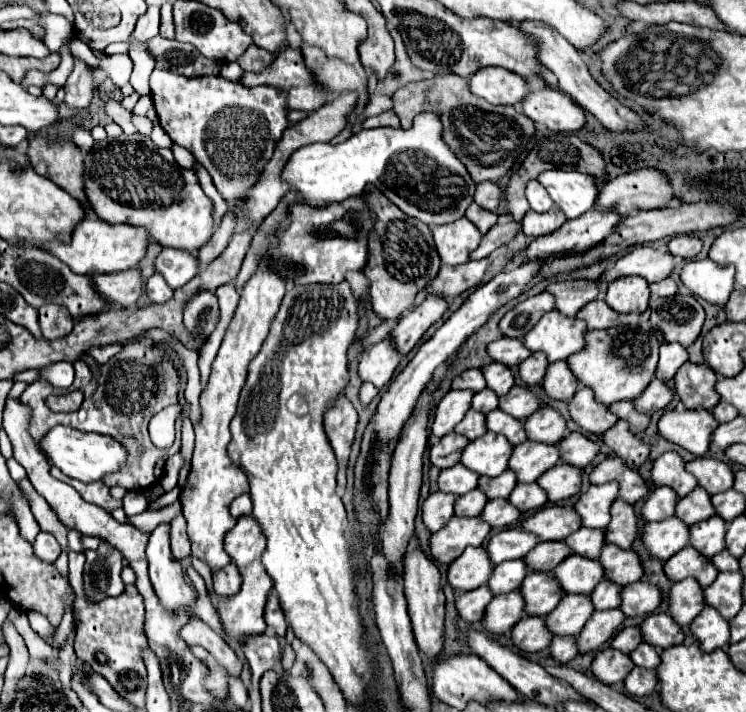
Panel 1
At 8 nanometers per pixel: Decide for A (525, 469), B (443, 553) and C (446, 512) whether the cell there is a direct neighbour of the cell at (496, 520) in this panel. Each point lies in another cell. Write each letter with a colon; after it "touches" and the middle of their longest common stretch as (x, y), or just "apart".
A: apart
B: touches (485, 521)
C: apart

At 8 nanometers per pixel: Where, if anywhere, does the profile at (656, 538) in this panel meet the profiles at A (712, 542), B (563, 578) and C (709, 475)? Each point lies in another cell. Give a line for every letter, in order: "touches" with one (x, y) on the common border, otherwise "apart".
A: touches (689, 535)
B: apart
C: apart

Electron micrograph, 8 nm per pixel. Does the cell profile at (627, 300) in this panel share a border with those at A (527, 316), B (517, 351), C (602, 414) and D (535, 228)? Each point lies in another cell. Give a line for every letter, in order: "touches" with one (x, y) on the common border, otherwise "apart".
A: apart
B: apart
C: apart
D: apart

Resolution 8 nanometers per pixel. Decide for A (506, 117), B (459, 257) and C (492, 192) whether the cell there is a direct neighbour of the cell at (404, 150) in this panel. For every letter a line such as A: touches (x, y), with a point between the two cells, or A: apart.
A: touches (443, 140)
B: touches (447, 223)
C: touches (474, 193)

